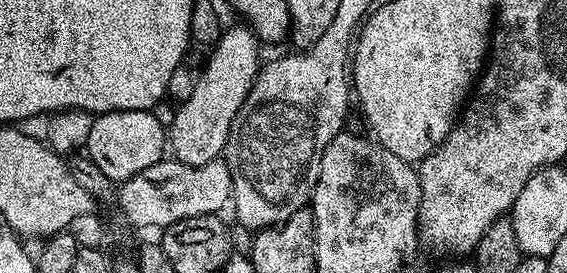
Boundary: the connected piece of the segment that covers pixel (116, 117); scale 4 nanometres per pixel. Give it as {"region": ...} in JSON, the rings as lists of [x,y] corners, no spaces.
{"region":[[[114,111],[99,113],[92,122],[90,138],[85,144],[86,154],[106,174],[108,180],[120,184],[134,174],[163,159],[168,144],[166,126],[160,122],[157,113],[142,111]]]}

